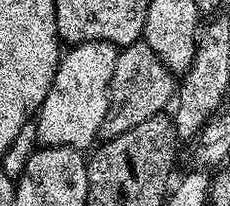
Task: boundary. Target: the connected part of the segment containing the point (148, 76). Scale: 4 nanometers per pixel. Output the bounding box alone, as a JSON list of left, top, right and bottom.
[99,42,177,141]

